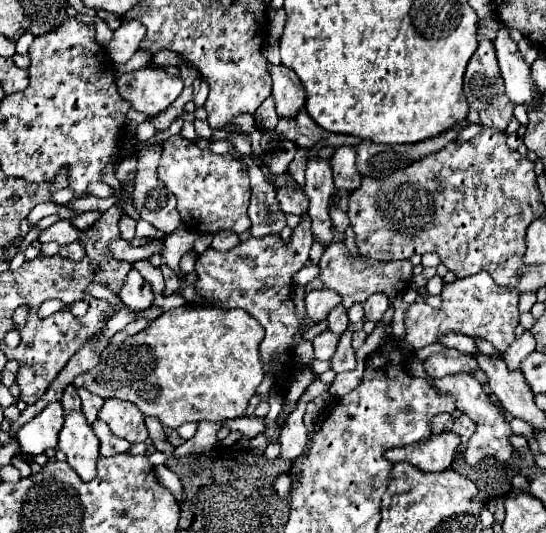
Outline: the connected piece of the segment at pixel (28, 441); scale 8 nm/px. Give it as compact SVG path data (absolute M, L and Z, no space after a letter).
M53 401L17 431L21 451L37 455L47 449L55 449L61 425L63 425L61 403Z

